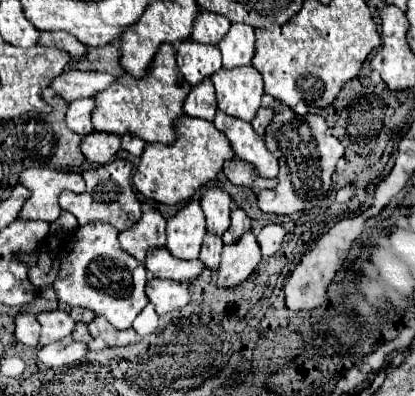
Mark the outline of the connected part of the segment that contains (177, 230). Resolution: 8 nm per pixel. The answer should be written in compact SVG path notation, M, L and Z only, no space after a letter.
M189 201L167 221L167 249L179 259L199 259L205 237L205 215L199 201Z

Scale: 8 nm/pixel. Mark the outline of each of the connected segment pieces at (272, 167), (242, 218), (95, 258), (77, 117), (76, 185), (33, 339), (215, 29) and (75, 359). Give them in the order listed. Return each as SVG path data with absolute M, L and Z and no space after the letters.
M217 111L215 127L225 133L225 137L231 141L235 155L241 161L251 163L261 177L271 177L271 179L277 177L279 161L273 153L269 153L263 137L253 131L251 123L229 117L223 111Z
M237 209L231 213L231 227L229 231L223 235L223 243L237 243L241 239L243 233L247 233L251 229L251 223L249 223L249 217Z
M101 221L79 227L75 239L71 239L69 253L67 247L63 249L63 263L53 289L59 303L91 309L93 313L107 317L107 321L113 323L117 329L127 329L149 303L145 295L147 269L143 263L129 257L129 253L121 249L117 235L117 229Z
M77 99L69 103L67 109L67 127L79 135L89 135L93 133L93 123L91 123L91 113L97 105L93 105L93 99Z
M31 167L21 173L21 185L31 191L31 197L25 201L19 217L37 219L53 223L57 221L61 207L59 195L63 191L83 193L85 181L79 171L59 171L59 169L41 169Z
M23 313L17 315L15 319L15 337L27 345L27 347L37 347L39 345L39 335L41 335L41 325L33 313Z
M201 11L195 19L193 27L193 41L203 43L203 45L219 45L221 37L229 31L229 21L225 21L223 15Z
M59 341L43 346L38 352L37 358L47 367L69 367L69 365L79 363L87 350L88 345L83 342Z

